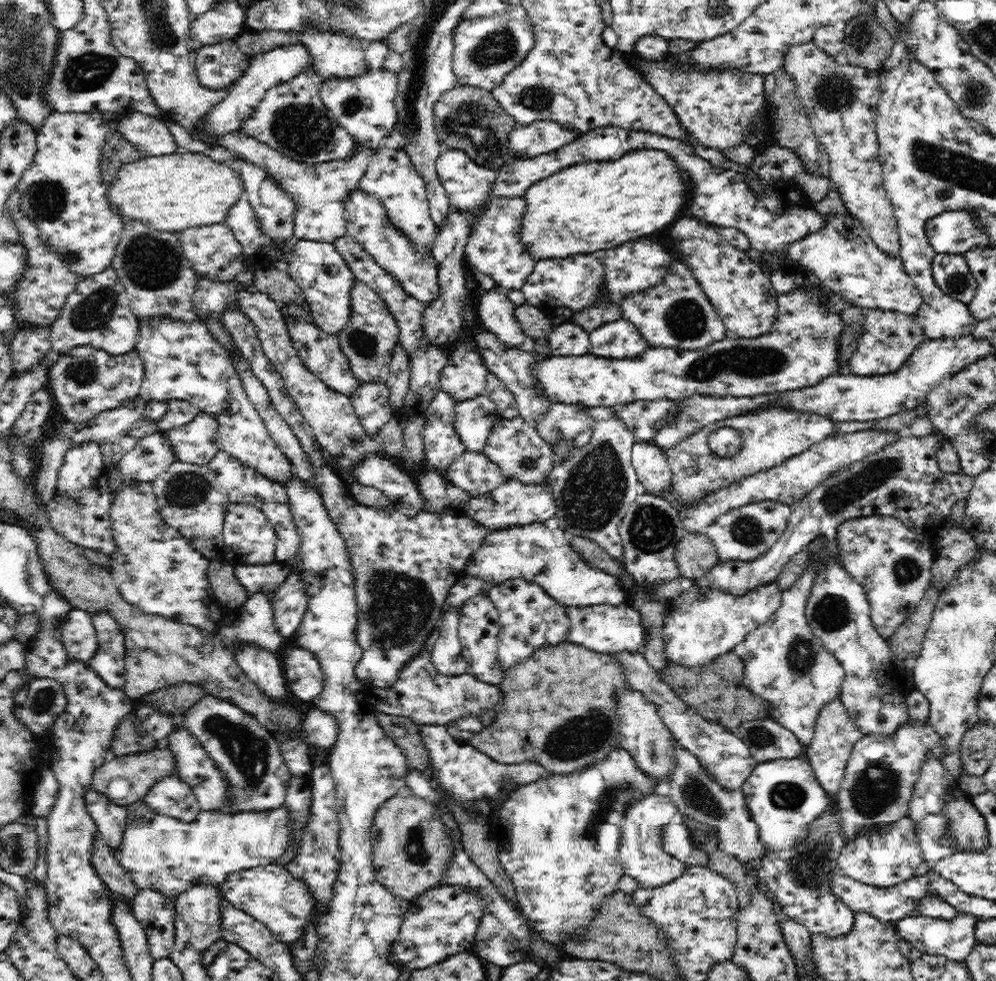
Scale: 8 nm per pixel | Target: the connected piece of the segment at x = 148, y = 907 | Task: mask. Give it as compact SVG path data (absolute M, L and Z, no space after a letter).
M144 888L133 896L131 902L133 915L144 927L154 960L168 956L174 946L174 899L174 896L164 896L157 890Z

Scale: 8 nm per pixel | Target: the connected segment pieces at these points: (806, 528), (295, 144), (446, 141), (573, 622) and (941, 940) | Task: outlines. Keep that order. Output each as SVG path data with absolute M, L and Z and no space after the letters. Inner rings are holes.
M936 430L924 438L916 438L907 432L901 433L896 442L862 460L852 462L846 470L830 474L830 478L826 478L820 486L791 505L790 522L766 554L752 561L722 561L702 578L695 579L696 585L741 595L757 586L776 582L792 556L802 551L817 536L836 535L839 524L849 519L888 515L914 531L934 522L938 525L938 518L948 518L952 507L966 502L975 478L964 472L952 474L940 470L935 454L946 443L949 440Z
M310 66L310 68L304 69L289 81L270 88L268 92L265 92L262 100L255 106L252 116L248 116L240 124L240 129L244 130L252 138L266 143L268 146L274 148L274 150L284 153L284 155L296 162L316 164L319 162L349 159L360 144L351 134L346 132L346 129L338 124L338 121L332 116L329 108L323 105L319 95L322 81L323 78L318 76L313 67Z
M468 85L456 86L441 94L439 101L434 105L433 113L436 134L443 148L463 150L474 159L474 162L493 167L497 171L502 169L504 164L518 159L511 156L510 149L508 149L508 135L515 126L518 126L518 123L500 106L500 103L488 90Z
M626 604L566 607L566 614L570 618L567 641L600 653L614 655L624 650L639 652L647 637L647 630L641 622L641 614Z
M964 913L957 914L954 920L942 920L918 914L910 914L894 923L897 934L902 939L910 942L914 948L920 950L922 954L942 955L952 962L962 962L977 945L974 929L978 921L980 921L980 918L977 916L970 916Z

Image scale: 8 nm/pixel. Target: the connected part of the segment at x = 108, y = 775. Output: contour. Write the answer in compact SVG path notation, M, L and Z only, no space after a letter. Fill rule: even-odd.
M160 745L157 749L150 752L115 757L114 759L104 762L100 768L94 770L92 789L99 794L107 795L110 782L120 778L127 780L130 783L130 792L128 792L128 796L126 796L126 798L120 798L119 800L109 798L114 804L127 807L128 805L134 804L136 801L144 800L146 794L148 794L154 784L157 784L162 778L173 776L176 773L174 754L163 747L163 745Z

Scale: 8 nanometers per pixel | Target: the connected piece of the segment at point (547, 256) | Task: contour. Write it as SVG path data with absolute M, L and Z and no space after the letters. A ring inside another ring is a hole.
M642 149L634 150L634 152L628 151L628 154L624 154L624 158L618 158L618 160L610 160L610 162L585 162L574 166L563 168L556 174L551 174L538 182L535 182L525 192L524 199L526 199L526 212L522 216L522 229L520 230L520 238L524 250L531 255L531 258L535 261L554 260L554 258L570 258L578 254L594 254L600 253L598 250L610 250L610 248L618 249L622 245L629 244L630 242L643 239L646 234L652 234L660 228L668 228L670 224L677 220L679 215L686 212L688 205L689 186L686 183L686 178L682 175L682 171L678 169L678 165L674 164L674 159L668 157L666 153L656 149Z

